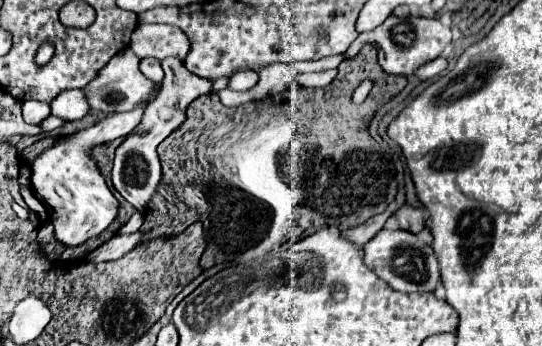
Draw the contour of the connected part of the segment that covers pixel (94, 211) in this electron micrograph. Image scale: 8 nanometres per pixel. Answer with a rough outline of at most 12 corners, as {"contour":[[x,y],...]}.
{"contour":[[149,102],[65,138],[33,162],[57,240],[79,246],[119,202],[89,148],[127,136]]}

